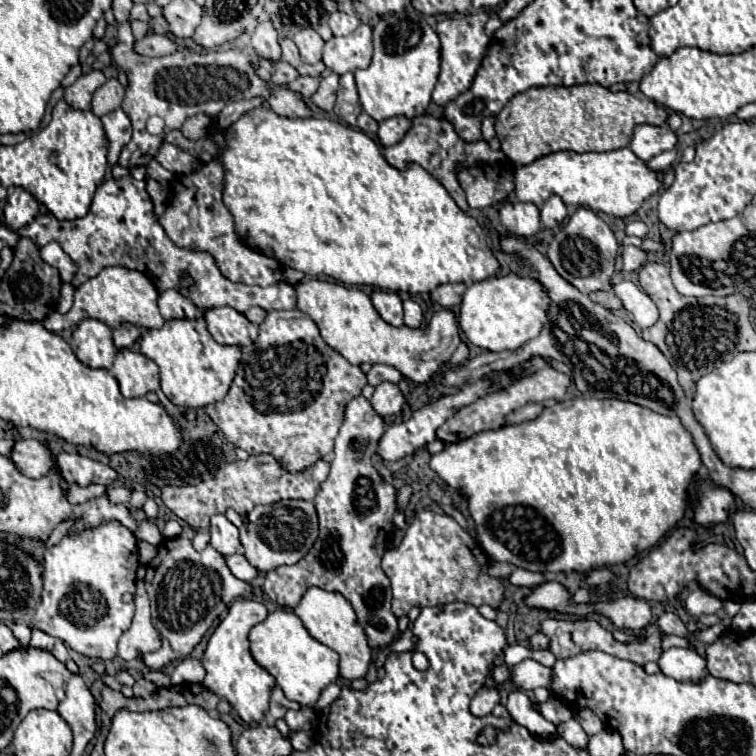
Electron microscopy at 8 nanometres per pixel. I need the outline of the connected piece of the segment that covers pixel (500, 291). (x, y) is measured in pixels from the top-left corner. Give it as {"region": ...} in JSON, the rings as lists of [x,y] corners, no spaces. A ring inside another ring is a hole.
{"region":[[[498,276],[474,282],[466,288],[460,304],[458,324],[468,342],[490,352],[504,352],[520,348],[524,342],[536,338],[546,322],[548,296],[540,282],[518,276]]]}

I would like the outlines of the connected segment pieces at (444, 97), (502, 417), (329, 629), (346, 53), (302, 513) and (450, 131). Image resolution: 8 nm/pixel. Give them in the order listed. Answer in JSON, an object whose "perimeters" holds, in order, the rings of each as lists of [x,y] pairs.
{"perimeters":[[[[478,12],[478,14],[468,14],[468,16],[462,16],[462,18],[446,18],[446,20],[438,22],[436,32],[438,32],[440,44],[442,44],[442,50],[440,50],[442,64],[440,64],[438,84],[432,92],[432,100],[438,106],[446,106],[458,94],[466,92],[472,86],[474,76],[476,76],[476,72],[478,72],[478,68],[480,68],[480,64],[486,56],[488,44],[490,44],[490,38],[484,32],[486,20],[488,20],[488,14]]],[[[544,368],[544,370],[538,370],[534,376],[528,376],[516,384],[510,384],[498,392],[492,392],[490,396],[484,396],[484,398],[478,398],[476,402],[472,402],[470,406],[458,410],[450,420],[446,420],[440,428],[438,428],[438,438],[442,442],[460,442],[460,440],[466,440],[478,432],[484,432],[484,430],[496,430],[496,428],[502,428],[506,426],[506,416],[510,412],[514,412],[516,408],[528,404],[528,402],[544,402],[544,400],[562,400],[564,394],[566,394],[566,388],[570,386],[570,376],[554,370],[554,368]]],[[[308,588],[304,598],[300,600],[300,604],[294,608],[294,612],[304,622],[306,630],[310,632],[312,638],[316,638],[324,646],[338,652],[338,656],[340,656],[340,676],[342,678],[356,680],[356,678],[366,676],[366,672],[370,668],[372,650],[368,646],[364,630],[360,628],[360,624],[356,620],[356,614],[352,610],[350,602],[342,594],[326,592],[322,588]]],[[[360,24],[352,34],[330,38],[322,50],[322,62],[338,76],[366,68],[372,60],[372,28]]],[[[280,500],[270,506],[256,506],[240,528],[240,542],[246,560],[260,572],[270,572],[282,564],[296,564],[302,560],[318,538],[318,518],[312,502]]],[[[422,114],[422,116],[416,116],[412,122],[414,122],[414,126],[412,126],[412,130],[408,130],[408,134],[404,136],[404,140],[400,140],[400,142],[394,144],[394,146],[384,148],[386,160],[388,160],[394,168],[398,168],[398,170],[404,170],[410,162],[420,164],[424,170],[428,170],[434,178],[440,180],[440,184],[448,190],[448,194],[454,198],[454,202],[456,202],[462,210],[468,210],[466,196],[464,196],[464,192],[462,192],[462,188],[460,188],[460,184],[458,184],[458,180],[456,180],[456,170],[454,170],[456,164],[458,164],[458,162],[462,162],[462,164],[498,162],[498,160],[504,160],[504,158],[506,158],[504,152],[494,152],[494,150],[490,150],[490,146],[488,146],[488,142],[486,142],[484,138],[478,140],[478,142],[466,142],[466,140],[462,140],[462,138],[456,134],[454,126],[452,126],[448,120],[444,120],[444,118],[438,120],[438,118],[430,116],[430,114]]]]}

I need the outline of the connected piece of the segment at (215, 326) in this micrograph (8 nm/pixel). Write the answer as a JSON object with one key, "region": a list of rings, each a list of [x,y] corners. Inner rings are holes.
{"region":[[[230,306],[210,308],[204,312],[208,332],[220,344],[250,346],[258,338],[258,326]]]}

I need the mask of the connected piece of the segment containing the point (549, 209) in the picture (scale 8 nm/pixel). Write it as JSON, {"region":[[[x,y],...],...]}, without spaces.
{"region":[[[550,196],[540,210],[540,218],[542,218],[544,228],[556,228],[558,224],[564,222],[566,216],[568,216],[566,204],[562,202],[560,196]]]}

